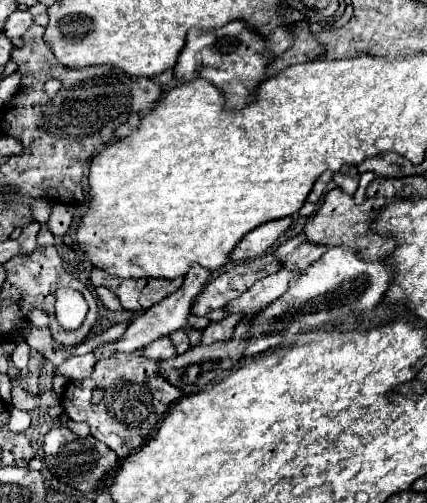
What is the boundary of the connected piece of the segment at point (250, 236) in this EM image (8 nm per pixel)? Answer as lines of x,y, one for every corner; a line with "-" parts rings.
286,216
286,218
272,220
272,222
266,222
258,228
254,228
234,248
234,252
230,254
230,260
244,262
248,258
256,258
256,256
264,254
266,250
270,250
278,244
278,240
284,236
284,232
290,228
290,224
292,224
292,216

